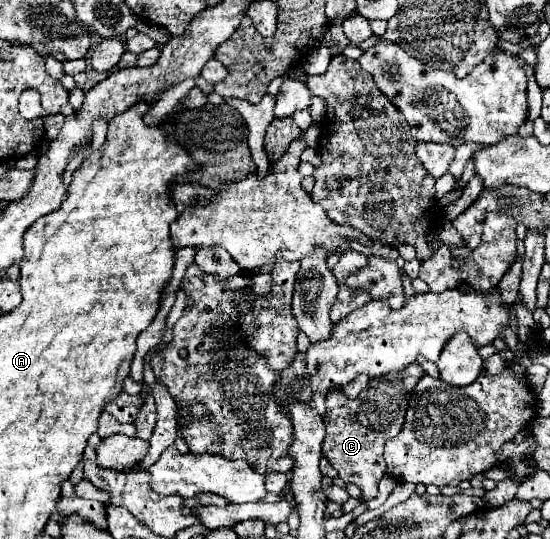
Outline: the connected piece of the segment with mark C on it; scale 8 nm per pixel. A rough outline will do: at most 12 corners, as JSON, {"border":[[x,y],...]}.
{"border":[[413,363],[355,399],[326,394],[323,457],[377,497],[385,441],[401,431],[423,369]]}

